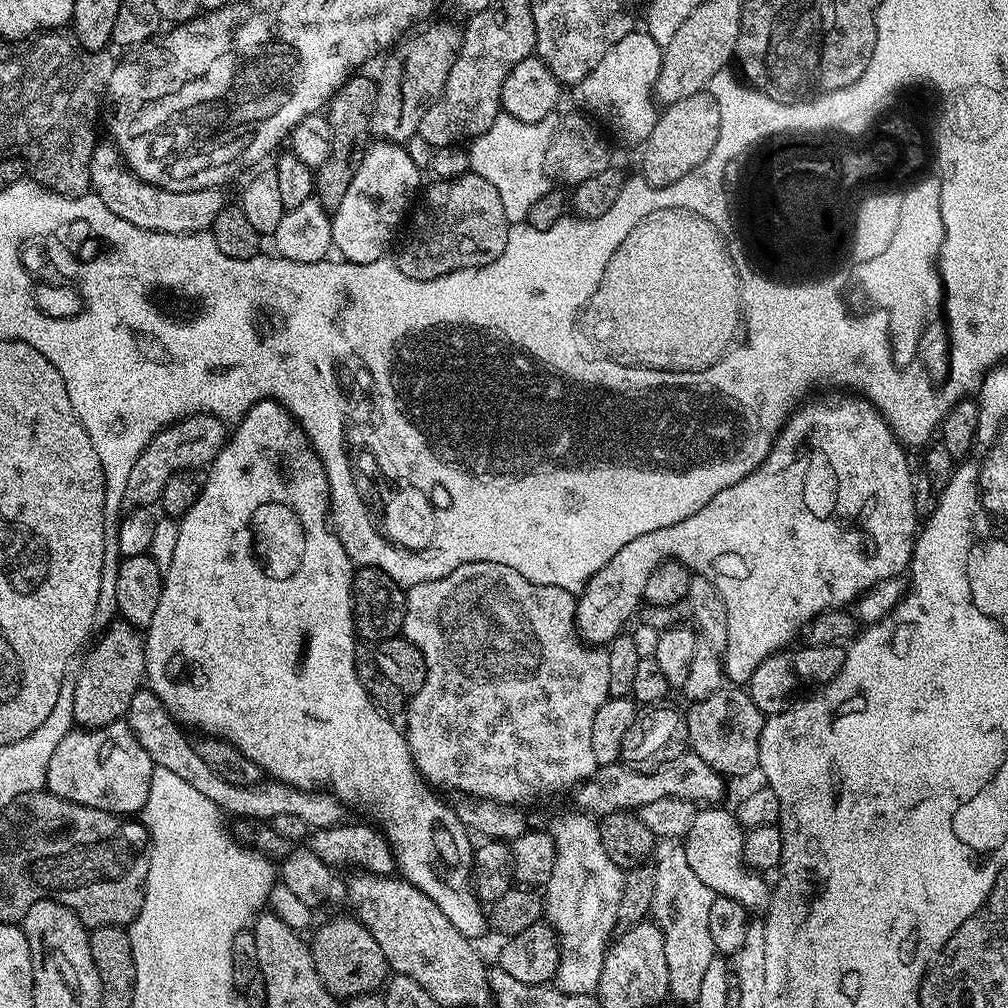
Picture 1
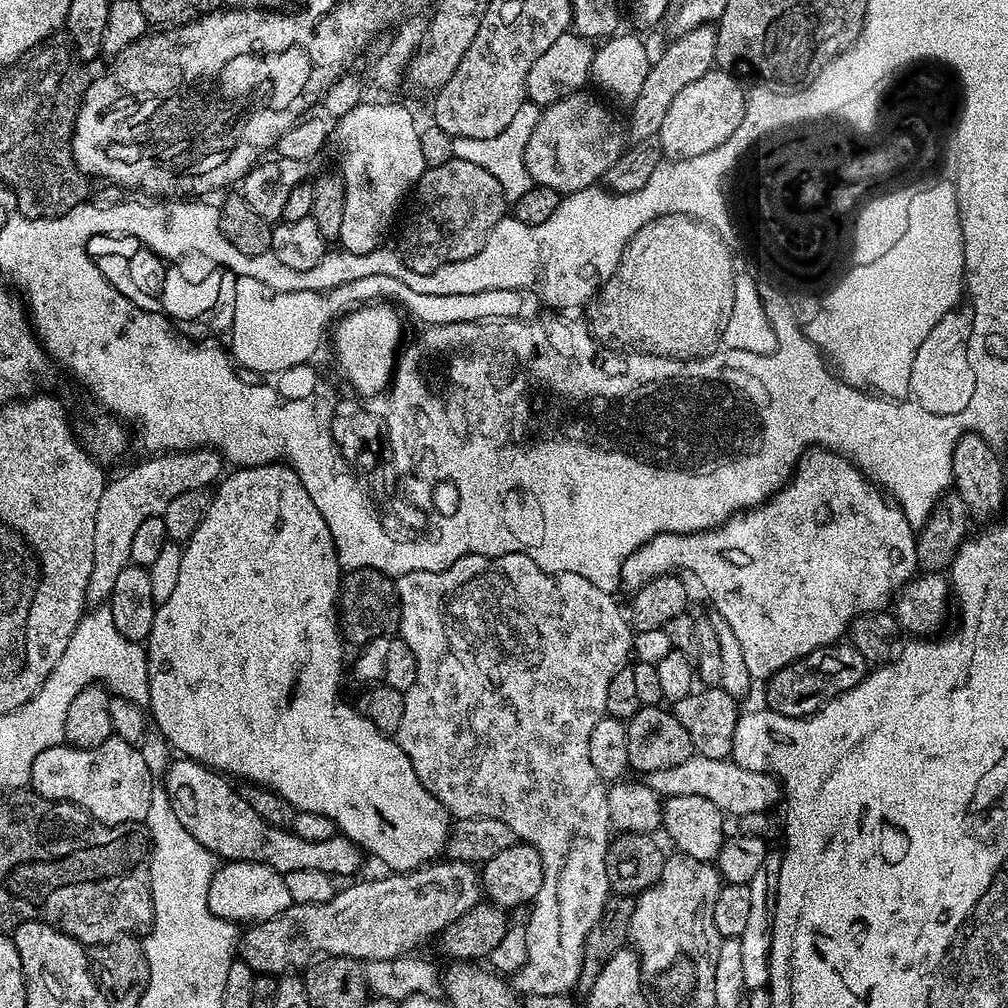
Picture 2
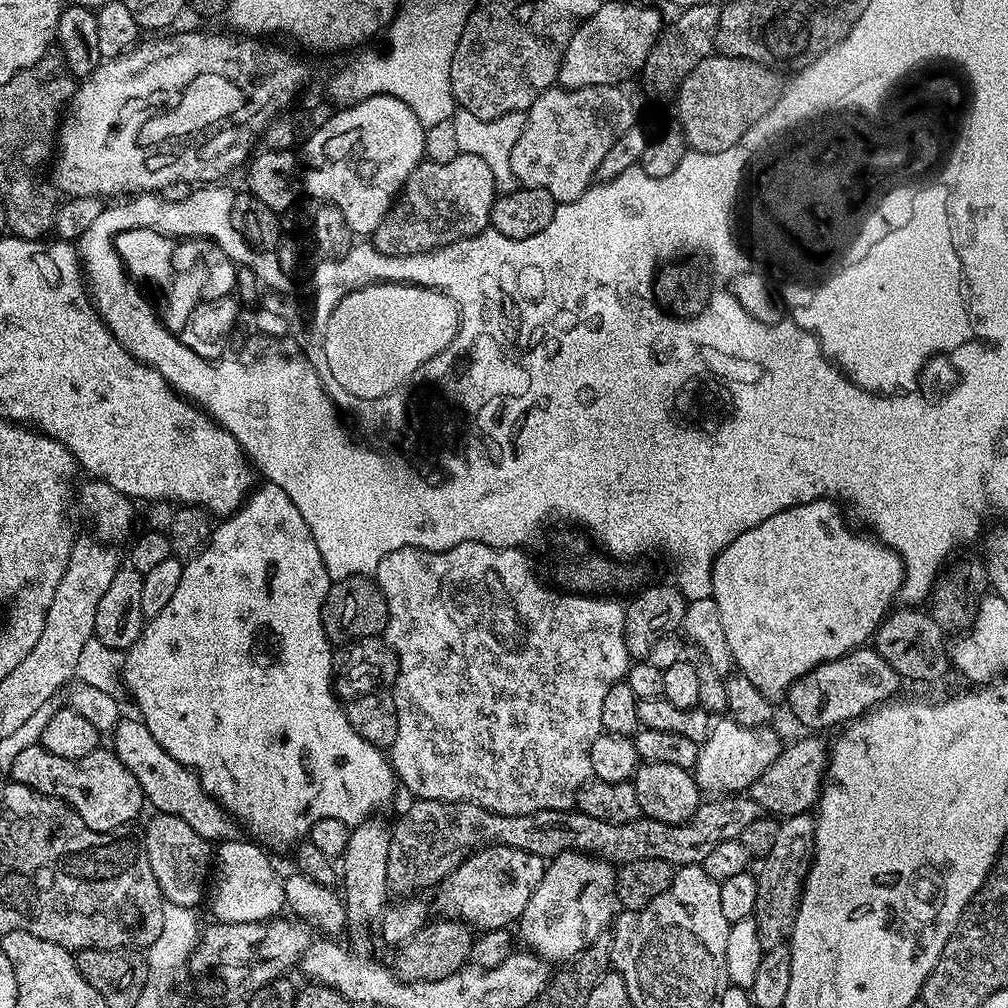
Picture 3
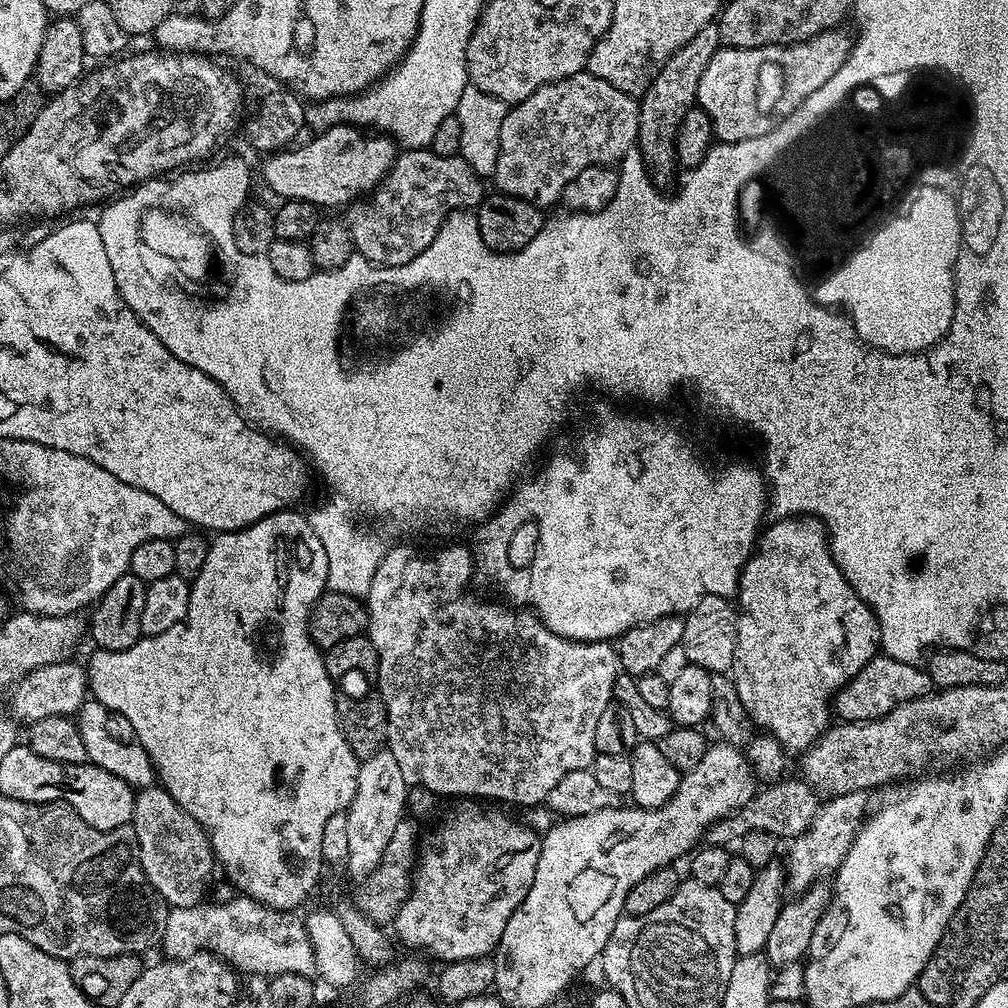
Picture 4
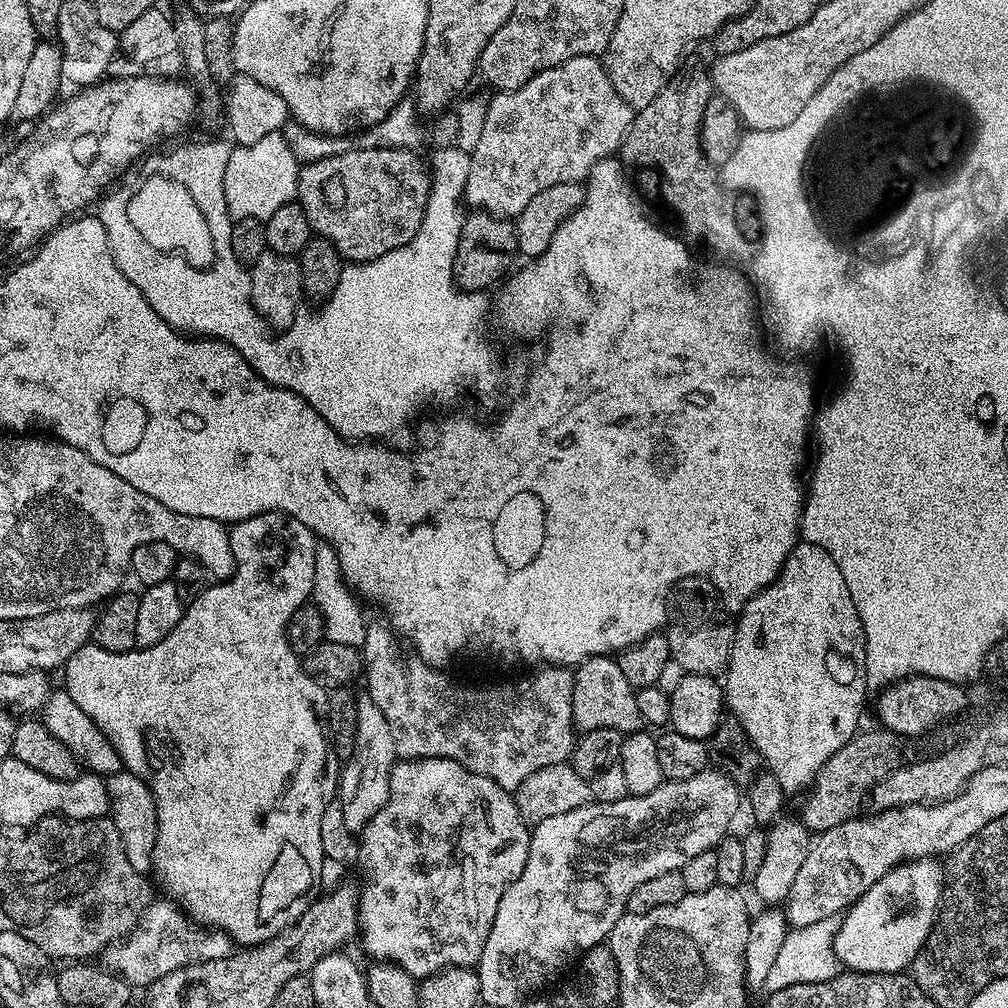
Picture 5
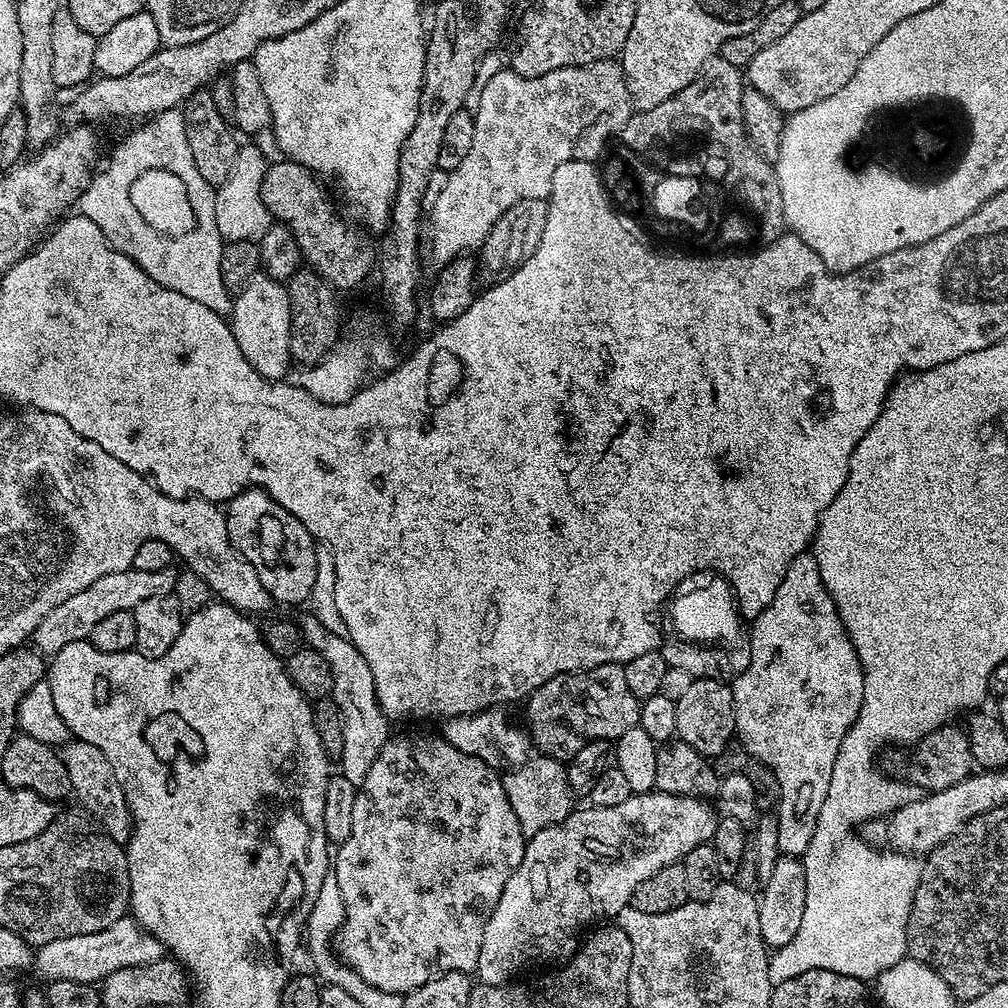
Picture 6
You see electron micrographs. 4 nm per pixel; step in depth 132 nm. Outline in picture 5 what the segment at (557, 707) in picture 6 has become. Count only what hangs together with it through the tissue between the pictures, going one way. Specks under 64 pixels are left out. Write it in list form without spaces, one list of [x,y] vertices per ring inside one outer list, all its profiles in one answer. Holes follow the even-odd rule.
[[[611,655],[591,656],[575,669],[572,681],[572,723],[581,733],[595,728],[613,728],[627,734],[645,727],[642,713],[638,710],[636,689],[626,682],[622,666]]]

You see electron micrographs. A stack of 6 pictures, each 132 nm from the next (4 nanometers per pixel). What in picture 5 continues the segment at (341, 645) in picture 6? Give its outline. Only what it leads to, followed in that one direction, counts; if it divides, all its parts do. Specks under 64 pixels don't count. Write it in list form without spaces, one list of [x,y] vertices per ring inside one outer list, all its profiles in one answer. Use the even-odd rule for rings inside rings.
[[[367,694],[361,695],[356,705],[358,730],[354,734],[354,754],[343,761],[338,772],[338,803],[342,806],[346,827],[353,834],[363,832],[370,818],[378,814],[378,810],[382,810],[390,794],[390,774],[398,759],[394,734],[390,734],[390,722],[386,722],[386,714],[378,710],[378,706]]]

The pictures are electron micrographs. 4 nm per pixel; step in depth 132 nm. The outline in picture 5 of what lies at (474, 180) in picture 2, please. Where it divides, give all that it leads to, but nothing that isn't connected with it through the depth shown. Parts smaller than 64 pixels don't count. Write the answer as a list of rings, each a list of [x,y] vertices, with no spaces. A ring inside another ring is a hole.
[[[357,148],[340,156],[322,158],[299,169],[295,199],[306,210],[313,233],[321,240],[329,240],[345,261],[369,264],[372,260],[390,254],[390,250],[407,248],[422,226],[424,211],[432,189],[429,165],[411,148]]]

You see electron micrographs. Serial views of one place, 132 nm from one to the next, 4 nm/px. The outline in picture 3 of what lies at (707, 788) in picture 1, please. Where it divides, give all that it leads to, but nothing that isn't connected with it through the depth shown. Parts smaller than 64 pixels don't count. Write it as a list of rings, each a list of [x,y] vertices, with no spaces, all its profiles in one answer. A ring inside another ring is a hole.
[[[808,734],[805,740],[796,740],[792,745],[781,747],[778,758],[762,770],[762,774],[750,785],[750,797],[758,806],[768,814],[776,818],[785,816],[797,816],[803,812],[811,813],[815,809],[819,799],[820,790],[826,779],[826,744],[819,740],[819,735]]]

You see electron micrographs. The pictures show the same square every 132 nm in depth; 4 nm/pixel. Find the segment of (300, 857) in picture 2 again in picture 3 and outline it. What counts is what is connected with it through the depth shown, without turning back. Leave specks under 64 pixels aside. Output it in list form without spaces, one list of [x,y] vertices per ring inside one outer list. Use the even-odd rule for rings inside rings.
[[[120,719],[116,724],[114,737],[116,737],[114,751],[117,758],[122,762],[122,766],[126,766],[126,770],[130,770],[130,774],[134,774],[134,778],[138,778],[138,786],[142,786],[147,803],[151,807],[153,804],[157,813],[165,812],[182,818],[182,822],[189,823],[198,834],[202,834],[204,840],[209,842],[237,839],[237,821],[204,789],[199,776],[192,769],[170,758],[170,754],[166,754],[166,750],[162,750],[162,746],[154,742],[154,734],[150,734],[143,720]]]

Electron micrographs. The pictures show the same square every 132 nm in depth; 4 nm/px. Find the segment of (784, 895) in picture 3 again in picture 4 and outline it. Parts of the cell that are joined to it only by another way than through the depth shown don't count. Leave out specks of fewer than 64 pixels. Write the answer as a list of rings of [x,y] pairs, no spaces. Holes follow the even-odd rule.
[[[851,792],[841,796],[833,796],[825,799],[816,811],[814,822],[802,834],[791,837],[788,848],[788,857],[782,860],[782,867],[786,877],[786,888],[789,893],[799,894],[813,887],[824,875],[835,873],[840,863],[846,858],[846,854],[852,845],[852,839],[856,837],[856,831],[866,819],[869,811],[869,793]]]

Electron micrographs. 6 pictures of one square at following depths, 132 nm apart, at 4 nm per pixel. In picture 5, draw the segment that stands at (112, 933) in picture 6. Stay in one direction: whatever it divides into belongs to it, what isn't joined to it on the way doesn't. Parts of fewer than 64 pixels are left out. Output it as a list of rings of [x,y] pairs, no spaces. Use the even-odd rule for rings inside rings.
[[[168,898],[163,899],[157,899],[154,906],[140,917],[133,932],[104,949],[102,953],[103,967],[109,972],[115,972],[133,986],[152,984],[158,978],[170,974],[170,970],[224,960],[233,955],[234,941],[227,932],[196,923],[179,904]]]

